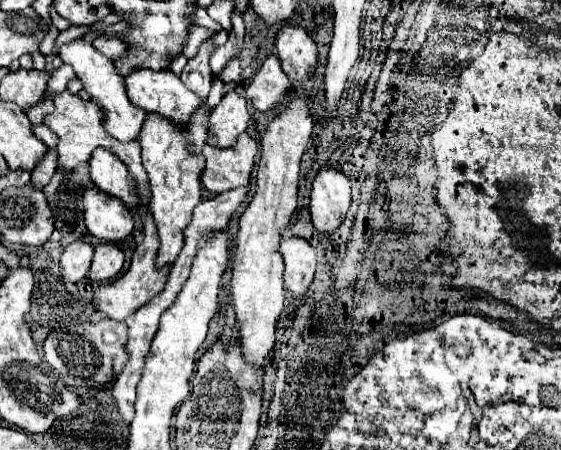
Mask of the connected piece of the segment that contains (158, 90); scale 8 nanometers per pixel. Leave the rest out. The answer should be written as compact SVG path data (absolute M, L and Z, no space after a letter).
M140 67L140 69L132 69L128 75L126 75L126 93L128 93L128 99L132 101L132 105L136 107L142 107L144 111L148 113L160 113L164 117L170 117L172 121L176 123L186 123L192 115L192 111L196 111L196 107L200 105L200 97L196 97L182 81L176 73L172 73L170 69L160 69L160 71L154 71L154 69L148 69L148 67Z

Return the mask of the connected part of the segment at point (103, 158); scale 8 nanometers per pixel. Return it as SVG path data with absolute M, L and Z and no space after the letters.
M96 149L88 163L90 177L98 189L120 197L128 207L136 207L138 195L134 193L134 181L130 173L126 173L124 163L110 149Z

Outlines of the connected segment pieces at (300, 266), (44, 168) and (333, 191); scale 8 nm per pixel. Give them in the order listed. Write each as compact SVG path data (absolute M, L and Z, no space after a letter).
M282 237L280 253L284 257L284 287L300 297L306 293L316 271L316 253L302 237Z
M56 149L48 151L48 157L44 157L44 161L40 161L40 165L32 171L32 187L42 191L54 177L56 171Z
M322 165L310 193L310 217L320 233L332 233L350 207L350 179L332 165Z

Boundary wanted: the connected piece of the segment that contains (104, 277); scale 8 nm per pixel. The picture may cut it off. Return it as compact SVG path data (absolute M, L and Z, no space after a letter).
M102 243L94 248L88 278L96 283L114 279L124 267L124 253L114 243Z

